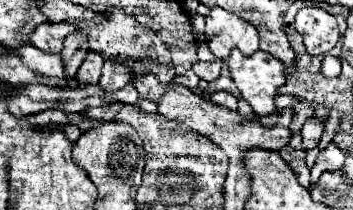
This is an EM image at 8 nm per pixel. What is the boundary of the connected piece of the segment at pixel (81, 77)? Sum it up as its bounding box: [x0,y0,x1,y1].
[77,52,103,86]

